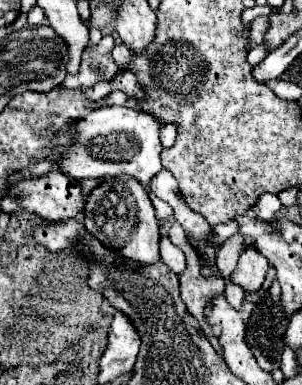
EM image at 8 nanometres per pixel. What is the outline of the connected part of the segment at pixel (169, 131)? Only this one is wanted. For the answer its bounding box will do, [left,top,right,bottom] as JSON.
[161,125,177,149]

